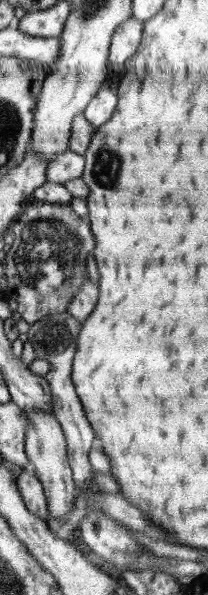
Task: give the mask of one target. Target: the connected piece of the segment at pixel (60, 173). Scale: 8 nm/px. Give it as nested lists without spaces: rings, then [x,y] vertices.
[[[70,149],[58,153],[46,168],[46,179],[57,184],[80,178],[85,168],[85,157]]]

